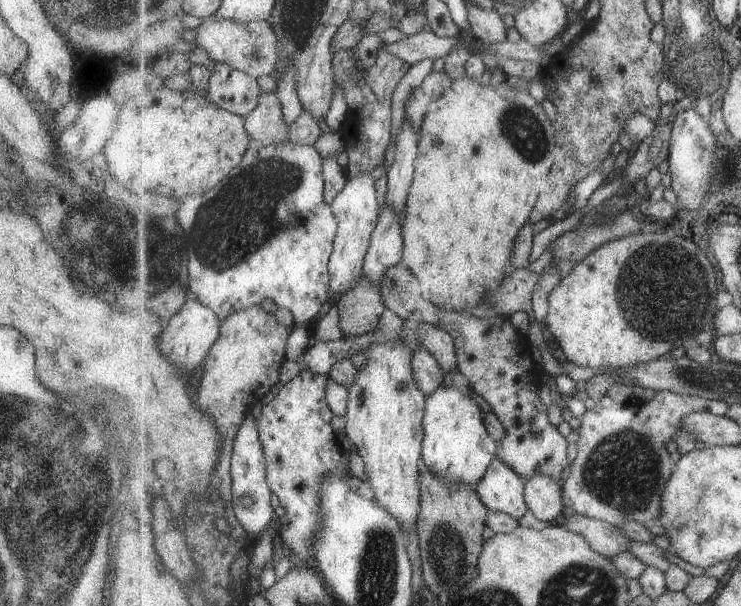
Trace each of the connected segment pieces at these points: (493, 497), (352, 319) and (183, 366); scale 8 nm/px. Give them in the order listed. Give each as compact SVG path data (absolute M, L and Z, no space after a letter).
M497 456L484 479L475 487L489 510L507 513L519 520L530 510L525 494L526 480Z
M364 276L358 286L340 300L338 307L343 339L355 339L375 331L387 310L379 287L372 285Z
M188 297L181 312L171 318L169 326L161 334L159 348L161 352L165 352L165 358L169 358L169 362L177 366L181 374L193 372L195 368L199 368L199 364L204 364L207 360L209 351L219 338L221 327L222 320L212 308L205 306L195 298Z

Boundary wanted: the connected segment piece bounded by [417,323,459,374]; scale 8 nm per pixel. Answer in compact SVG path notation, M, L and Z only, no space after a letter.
M429 323L417 324L422 336L422 346L429 349L444 368L445 374L453 372L455 368L459 371L456 355L456 342L453 336L441 327Z

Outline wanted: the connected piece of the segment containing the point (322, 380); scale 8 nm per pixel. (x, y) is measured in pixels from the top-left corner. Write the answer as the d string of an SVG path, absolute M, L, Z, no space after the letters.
M303 368L291 382L283 384L283 388L269 404L263 406L261 417L258 420L260 439L264 444L264 453L268 462L266 477L272 492L279 498L280 504L285 510L279 536L282 544L288 547L289 556L301 566L318 564L317 558L315 558L318 550L316 541L318 533L322 530L322 487L326 480L325 475L332 473L343 477L348 474L349 456L331 426L333 412L325 400L328 378L328 375L318 375L312 370Z

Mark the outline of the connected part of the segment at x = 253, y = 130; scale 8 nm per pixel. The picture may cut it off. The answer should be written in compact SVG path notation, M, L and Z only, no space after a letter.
M278 92L274 94L262 94L260 103L257 108L251 112L246 118L248 133L252 140L259 140L263 146L267 145L284 145L289 143L289 123L285 120L282 100L279 98Z

